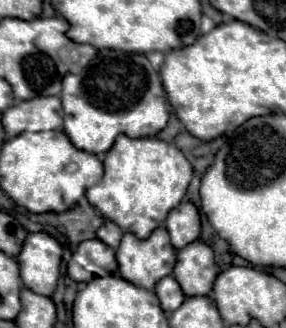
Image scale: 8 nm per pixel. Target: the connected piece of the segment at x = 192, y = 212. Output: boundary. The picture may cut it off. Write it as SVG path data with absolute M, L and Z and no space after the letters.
M188 200L180 202L166 218L164 228L170 234L170 242L176 250L184 248L186 244L198 240L200 236L200 214L196 206Z

